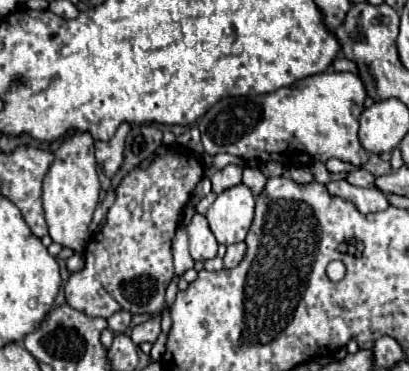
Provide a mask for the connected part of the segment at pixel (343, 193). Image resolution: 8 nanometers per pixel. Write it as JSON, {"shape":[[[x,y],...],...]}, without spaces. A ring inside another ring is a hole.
{"shape":[[[331,181],[327,185],[327,189],[333,197],[341,197],[341,199],[353,203],[357,207],[357,211],[365,213],[365,215],[385,211],[391,205],[387,195],[381,193],[379,189],[373,189],[373,187],[361,189],[361,187],[355,187],[355,185],[347,183],[347,181]]]}

